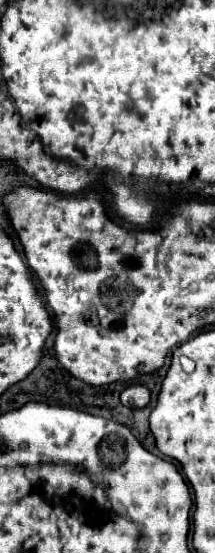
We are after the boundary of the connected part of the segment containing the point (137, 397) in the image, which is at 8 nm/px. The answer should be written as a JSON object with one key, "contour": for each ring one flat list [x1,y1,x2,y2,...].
{"contour":[[134,384,134,386,128,386,122,394,120,394,120,400,124,406,128,408,144,408,148,406,150,402,150,392,146,386,140,386,140,384]]}

